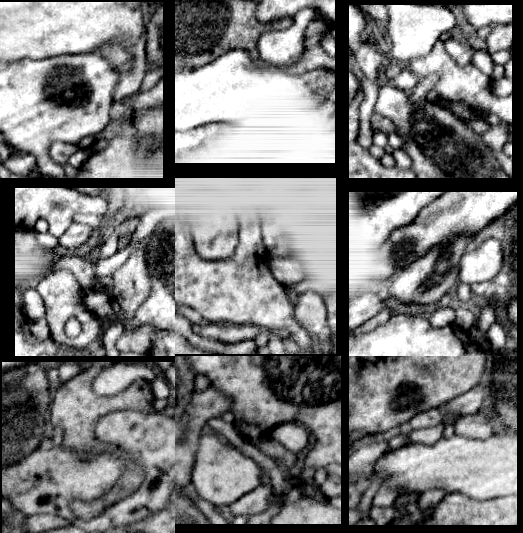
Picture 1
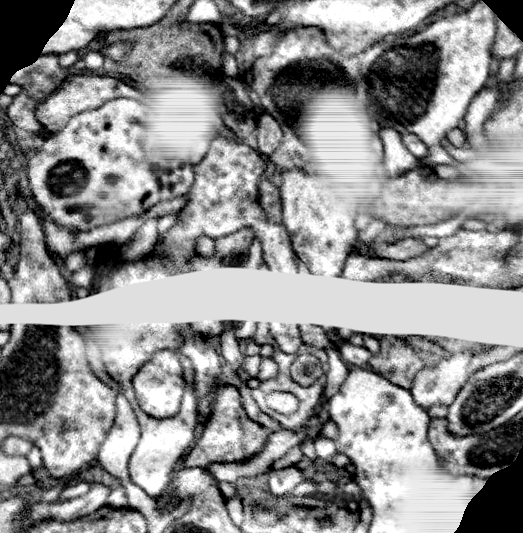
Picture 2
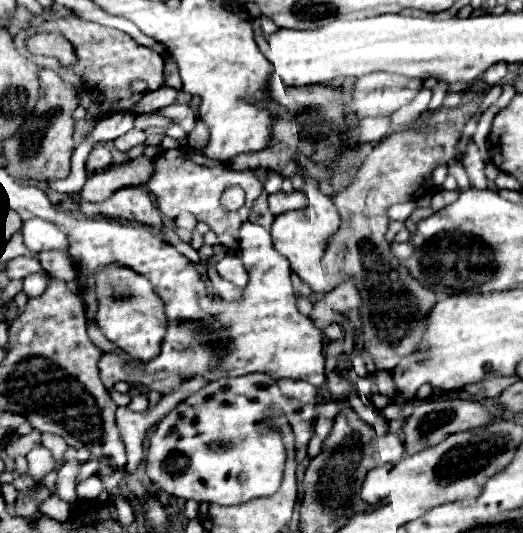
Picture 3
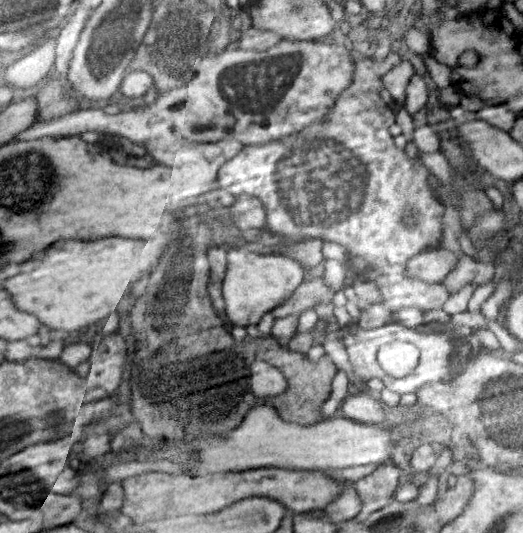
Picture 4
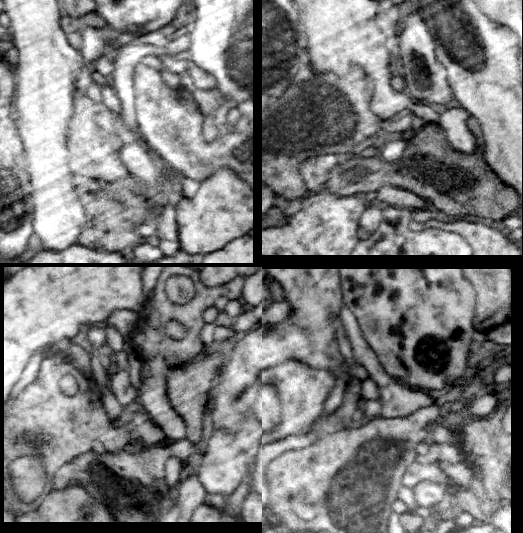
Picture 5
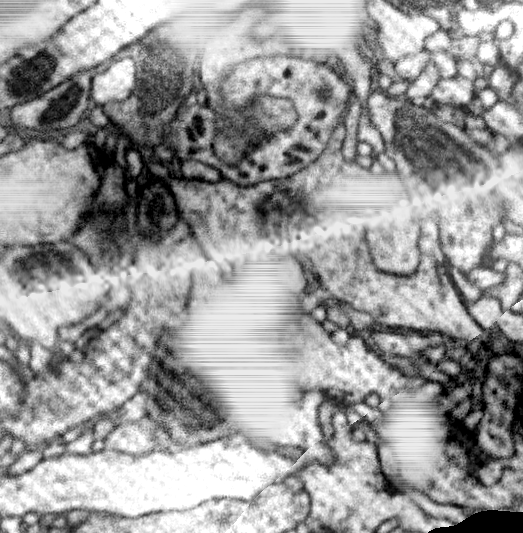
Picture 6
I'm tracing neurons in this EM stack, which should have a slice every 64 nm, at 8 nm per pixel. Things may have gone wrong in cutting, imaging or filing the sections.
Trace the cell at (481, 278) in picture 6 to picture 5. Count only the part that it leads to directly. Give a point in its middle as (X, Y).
(253, 512)

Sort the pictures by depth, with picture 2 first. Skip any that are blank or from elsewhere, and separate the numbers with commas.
2, 5, 3, 6, 1, 4

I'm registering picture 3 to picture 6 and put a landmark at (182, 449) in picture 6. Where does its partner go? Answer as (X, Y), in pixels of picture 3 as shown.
(338, 78)

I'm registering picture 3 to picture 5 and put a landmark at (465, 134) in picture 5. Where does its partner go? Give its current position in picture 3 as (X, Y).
(383, 488)

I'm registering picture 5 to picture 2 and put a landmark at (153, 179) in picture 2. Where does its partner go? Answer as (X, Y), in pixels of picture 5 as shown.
(371, 293)

